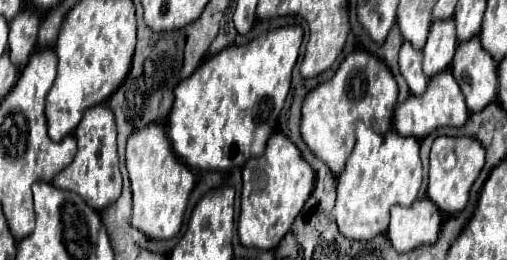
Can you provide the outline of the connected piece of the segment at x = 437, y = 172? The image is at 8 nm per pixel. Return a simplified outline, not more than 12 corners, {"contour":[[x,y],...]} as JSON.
{"contour":[[439,136],[428,197],[460,213],[484,167],[470,137]]}

